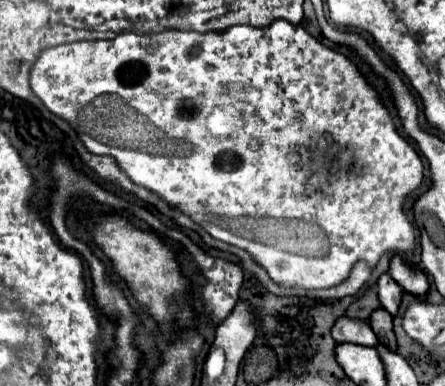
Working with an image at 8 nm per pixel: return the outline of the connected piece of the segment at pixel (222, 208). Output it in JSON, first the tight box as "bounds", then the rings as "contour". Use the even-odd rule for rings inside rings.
{"bounds":[30,18,424,290],"contour":[[[278,18],[276,22],[272,22],[272,24],[264,26],[264,28],[254,28],[254,26],[230,26],[230,28],[226,28],[224,32],[206,32],[206,34],[200,34],[200,32],[194,32],[194,30],[164,30],[164,32],[154,32],[154,34],[120,32],[114,40],[82,40],[82,42],[58,44],[58,46],[44,48],[44,50],[38,54],[36,62],[34,62],[32,68],[30,68],[30,88],[32,88],[32,92],[42,100],[42,104],[44,104],[52,114],[56,114],[58,118],[66,120],[66,122],[76,130],[78,138],[84,142],[84,146],[86,146],[88,152],[92,152],[92,154],[106,154],[106,156],[112,156],[112,158],[116,160],[116,164],[120,166],[120,170],[126,172],[128,178],[130,178],[134,184],[148,188],[148,190],[154,192],[158,198],[162,198],[164,202],[168,202],[168,206],[172,206],[172,208],[180,210],[182,214],[190,216],[190,218],[192,218],[198,226],[202,226],[202,228],[204,228],[204,230],[206,230],[214,240],[220,240],[220,242],[226,242],[226,244],[230,244],[230,246],[236,246],[236,248],[246,250],[246,252],[252,256],[252,260],[254,260],[258,266],[262,266],[262,268],[268,272],[270,280],[276,282],[278,286],[284,286],[284,288],[304,288],[304,290],[312,290],[312,288],[332,288],[332,286],[344,282],[344,280],[350,276],[350,270],[354,268],[354,264],[360,262],[360,260],[364,260],[370,268],[374,268],[384,252],[410,254],[410,252],[414,250],[416,234],[414,234],[414,226],[412,226],[412,222],[410,222],[408,216],[404,214],[404,202],[406,202],[406,198],[408,198],[412,192],[416,192],[416,190],[422,186],[422,182],[424,182],[424,166],[416,162],[416,160],[420,160],[418,154],[416,154],[416,150],[412,148],[412,144],[410,144],[404,136],[400,136],[400,134],[396,132],[396,124],[394,124],[394,120],[392,120],[392,116],[390,116],[390,110],[380,102],[380,98],[376,96],[376,92],[372,90],[372,86],[366,82],[366,76],[358,70],[358,66],[356,66],[356,64],[354,64],[346,54],[342,54],[340,50],[336,50],[336,48],[328,48],[328,46],[324,46],[322,42],[318,42],[318,40],[316,40],[316,38],[314,38],[306,28],[302,28],[300,24],[290,24],[288,20]],[[328,138],[330,138],[330,140],[336,140],[338,144],[342,144],[344,148],[348,148],[348,152],[356,158],[358,172],[354,172],[354,174],[340,172],[336,178],[318,178],[318,176],[310,176],[308,166],[300,166],[300,154],[302,154],[302,152],[316,150],[316,148],[318,148],[318,150],[326,150],[326,146],[328,146]],[[308,184],[316,184],[318,190],[316,190],[314,194],[306,194],[304,190],[306,190]]]}

